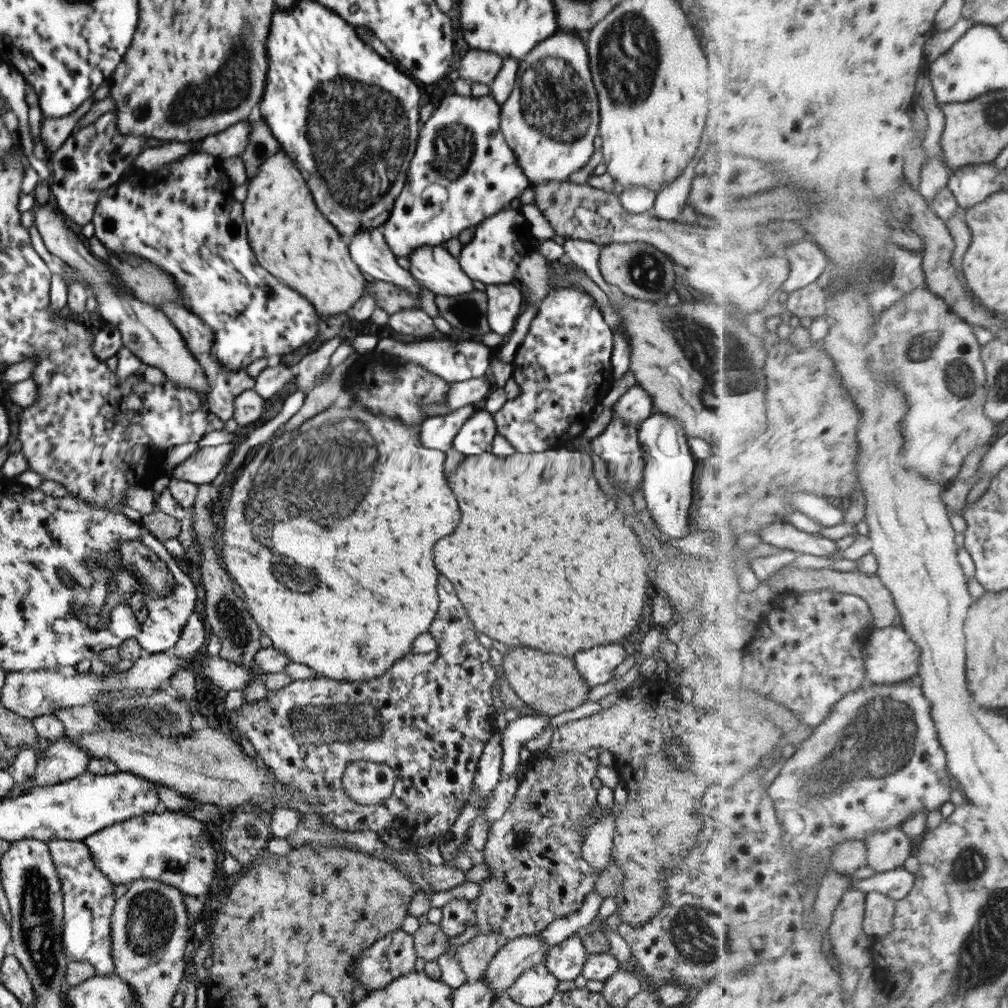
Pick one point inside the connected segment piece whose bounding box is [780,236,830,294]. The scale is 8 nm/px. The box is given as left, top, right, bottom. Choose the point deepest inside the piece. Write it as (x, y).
(808, 263)

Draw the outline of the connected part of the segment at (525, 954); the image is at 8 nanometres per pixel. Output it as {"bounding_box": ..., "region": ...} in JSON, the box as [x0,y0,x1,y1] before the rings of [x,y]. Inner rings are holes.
{"bounding_box":[482,933,549,997],"region":[[[538,933],[508,939],[493,955],[482,978],[495,997],[504,995],[521,971],[544,962],[547,950],[549,946],[541,942]]]}

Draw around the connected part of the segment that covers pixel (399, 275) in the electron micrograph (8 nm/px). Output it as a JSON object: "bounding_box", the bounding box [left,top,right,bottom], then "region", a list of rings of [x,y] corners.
{"bounding_box":[347,227,421,303],"region":[[[380,227],[356,230],[356,234],[347,239],[347,250],[360,271],[369,274],[375,281],[388,282],[409,291],[413,297],[417,297],[415,302],[418,303],[421,284],[395,262]]]}

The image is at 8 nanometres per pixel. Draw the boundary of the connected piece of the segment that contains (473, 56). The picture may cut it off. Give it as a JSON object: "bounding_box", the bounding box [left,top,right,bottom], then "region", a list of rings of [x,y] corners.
{"bounding_box":[458,49,504,85],"region":[[[470,49],[459,60],[458,76],[469,79],[469,82],[489,85],[499,72],[503,60],[504,57],[495,53]]]}

